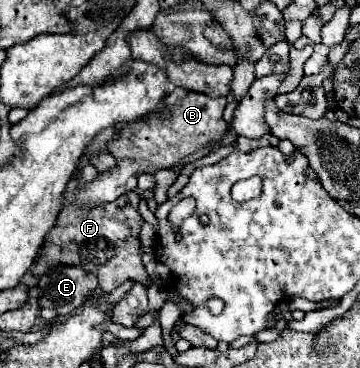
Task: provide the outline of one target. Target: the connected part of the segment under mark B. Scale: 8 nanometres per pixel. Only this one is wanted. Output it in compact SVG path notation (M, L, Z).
M177 87L167 95L165 103L171 109L169 119L161 119L153 115L151 119L143 119L139 123L125 123L119 131L119 137L107 141L107 151L115 157L117 165L111 171L103 173L105 183L99 183L99 175L97 175L97 179L85 185L83 189L69 189L65 197L65 205L73 201L83 201L85 205L113 201L125 191L133 191L137 187L137 177L141 173L153 175L159 169L171 169L193 151L209 143L221 141L221 137L227 131L227 123L223 121L223 109L227 105L225 97L211 99L203 93L193 93Z

